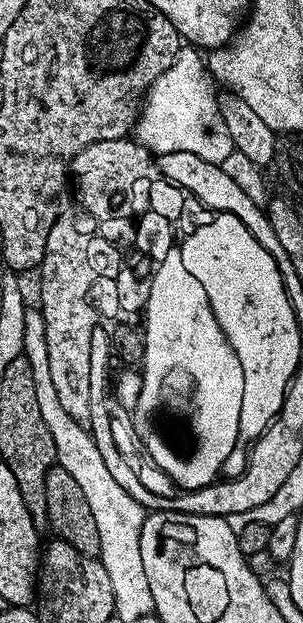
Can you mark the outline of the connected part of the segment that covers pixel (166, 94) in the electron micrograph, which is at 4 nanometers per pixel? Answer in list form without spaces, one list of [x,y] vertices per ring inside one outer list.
[[[182,47],[173,65],[159,74],[143,97],[135,125],[136,143],[153,154],[190,152],[221,165],[235,149],[220,113],[218,97],[219,88],[209,74],[206,57],[196,47]]]

